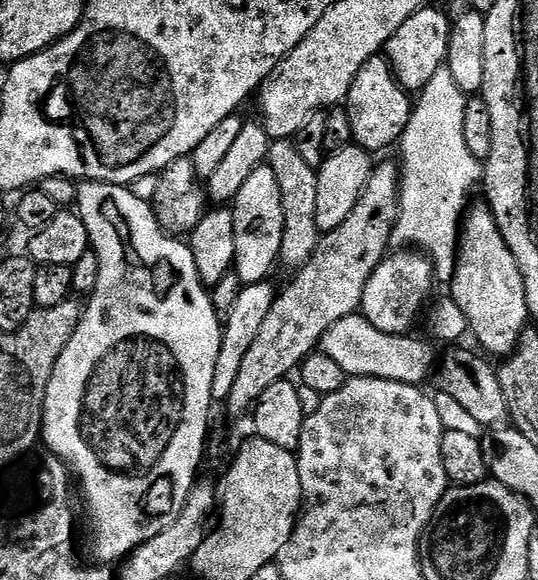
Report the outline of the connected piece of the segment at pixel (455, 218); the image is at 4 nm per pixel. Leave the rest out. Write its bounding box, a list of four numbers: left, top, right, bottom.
[392,65,482,283]

